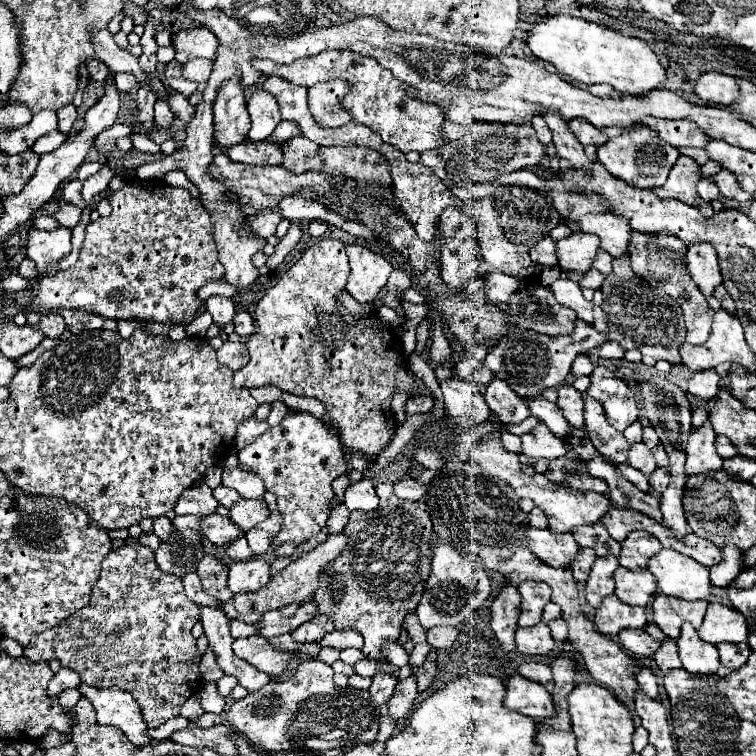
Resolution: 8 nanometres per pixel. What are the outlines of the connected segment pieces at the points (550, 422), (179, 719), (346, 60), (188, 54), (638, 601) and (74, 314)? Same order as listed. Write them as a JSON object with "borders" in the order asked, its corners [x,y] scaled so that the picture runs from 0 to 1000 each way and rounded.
{"borders":[[[[709,524],[698,529],[698,540],[704,550],[717,556],[738,579],[749,582],[749,574],[754,571],[754,561],[749,561],[749,556],[743,553],[743,545],[738,545],[738,537],[733,532],[725,532],[722,526]]],[[[235,946],[206,964],[194,964],[194,971],[198,976],[208,978],[209,980],[220,979],[224,978],[230,968],[249,962],[250,958],[251,954],[249,951]]],[[[426,69],[426,74],[397,77],[397,79],[389,79],[386,85],[365,85],[360,79],[333,79],[333,87],[349,103],[368,101],[402,116],[410,116],[421,108],[444,106],[444,103],[458,106],[463,111],[463,122],[458,124],[458,132],[452,132],[452,138],[466,151],[468,161],[487,167],[511,190],[526,196],[534,204],[540,204],[542,198],[563,201],[563,198],[571,198],[574,190],[590,190],[590,185],[585,185],[579,175],[582,164],[587,161],[582,140],[579,146],[542,146],[540,138],[553,132],[537,122],[537,114],[529,106],[524,106],[516,93],[505,90],[487,74],[468,71],[468,69]]],[[[249,37],[249,40],[235,40],[228,45],[228,61],[233,66],[233,79],[243,85],[246,79],[257,74],[267,77],[283,77],[288,53],[275,37]]],[[[817,751],[812,757],[812,767],[815,767],[812,786],[833,802],[857,802],[857,796],[868,786],[868,772],[865,772],[860,757],[854,757],[854,754],[836,757],[828,751]]],[[[79,410],[79,418],[87,423],[87,431],[93,434],[93,439],[111,439],[111,437],[153,437],[155,425],[130,418],[130,415],[119,415],[119,413],[108,413],[108,410]]]]}

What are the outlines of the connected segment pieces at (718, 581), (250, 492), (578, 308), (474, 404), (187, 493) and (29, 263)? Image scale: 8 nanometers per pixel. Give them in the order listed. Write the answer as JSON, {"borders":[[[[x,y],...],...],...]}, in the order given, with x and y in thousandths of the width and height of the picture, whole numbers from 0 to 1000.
{"borders":[[[[955,725],[955,746],[939,751],[939,770],[952,778],[963,778],[968,767],[981,757],[981,730],[976,725]]],[[[299,619],[294,624],[294,640],[310,646],[320,659],[344,659],[352,651],[344,630],[325,624],[320,619],[310,619],[310,622]]],[[[741,368],[735,370],[728,384],[733,386],[735,397],[751,407],[759,407],[759,413],[767,415],[767,421],[778,429],[783,429],[783,399],[775,399],[772,392],[770,392],[770,384],[767,378],[759,373],[759,370],[751,370],[751,368]]],[[[598,497],[582,503],[582,516],[587,521],[590,548],[598,550],[606,563],[616,566],[619,556],[619,566],[624,566],[648,553],[648,540],[643,537],[640,521],[632,508]]],[[[259,638],[238,653],[238,661],[230,675],[233,675],[233,680],[275,683],[275,680],[286,677],[286,669],[288,669],[288,664],[280,656],[280,648],[270,638]]],[[[34,339],[34,341],[26,347],[24,362],[26,362],[26,365],[32,365],[32,368],[40,368],[40,370],[45,370],[45,368],[48,368],[48,362],[50,362],[45,344],[40,344],[40,341]]]]}

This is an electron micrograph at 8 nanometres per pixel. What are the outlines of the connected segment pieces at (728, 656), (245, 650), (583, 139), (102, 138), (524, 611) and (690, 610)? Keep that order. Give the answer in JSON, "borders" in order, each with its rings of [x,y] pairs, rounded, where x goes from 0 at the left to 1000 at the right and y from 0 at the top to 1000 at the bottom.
{"borders":[[[[979,849],[979,852],[950,852],[950,870],[952,870],[952,878],[960,881],[960,884],[979,884],[981,878],[987,878],[992,868],[992,854],[987,849]]],[[[331,841],[331,844],[315,844],[310,847],[310,865],[333,881],[339,881],[347,889],[354,889],[357,894],[368,894],[381,884],[381,876],[389,870],[384,862],[370,862],[362,860],[352,844],[344,841]]],[[[759,156],[759,159],[754,159],[751,164],[754,164],[757,177],[759,177],[759,180],[765,183],[765,188],[772,190],[772,193],[778,193],[778,190],[794,193],[794,190],[804,188],[804,180],[802,180],[794,169],[783,167],[783,164],[780,164],[778,159],[772,159],[772,156]]],[[[152,163],[148,168],[143,169],[143,172],[138,172],[138,175],[135,175],[135,177],[127,183],[124,193],[127,193],[127,196],[135,196],[140,188],[146,188],[146,185],[153,185],[153,183],[171,180],[173,175],[173,167]]],[[[693,770],[685,775],[688,783],[688,831],[701,831],[717,820],[717,807],[728,796],[728,778],[717,770]]],[[[870,786],[865,791],[865,799],[862,799],[865,825],[884,844],[894,847],[899,828],[905,823],[913,823],[918,831],[926,831],[934,802],[937,802],[934,794],[897,794],[897,791],[889,791],[889,788]]]]}

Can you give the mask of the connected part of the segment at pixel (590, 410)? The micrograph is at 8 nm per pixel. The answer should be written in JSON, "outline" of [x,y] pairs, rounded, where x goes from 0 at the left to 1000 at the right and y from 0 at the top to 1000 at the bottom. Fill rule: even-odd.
{"outline":[[[770,521],[770,529],[772,529],[772,566],[780,574],[780,582],[788,590],[788,595],[812,614],[828,614],[833,593],[828,579],[802,558],[799,542],[786,526]]]}

